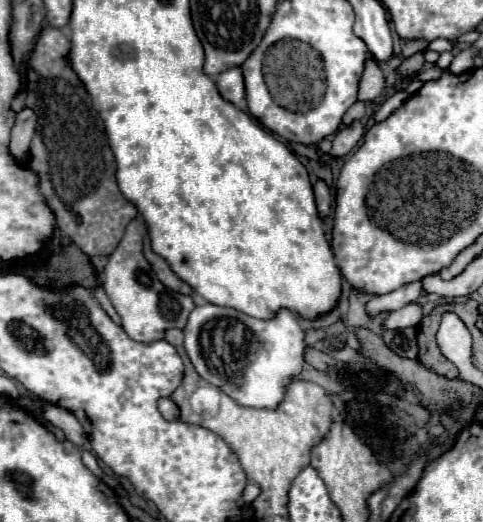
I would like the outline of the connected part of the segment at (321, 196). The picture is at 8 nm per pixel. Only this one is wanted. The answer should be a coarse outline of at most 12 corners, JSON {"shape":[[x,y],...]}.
{"shape":[[323,181],[315,185],[319,217],[331,209],[331,193]]}

